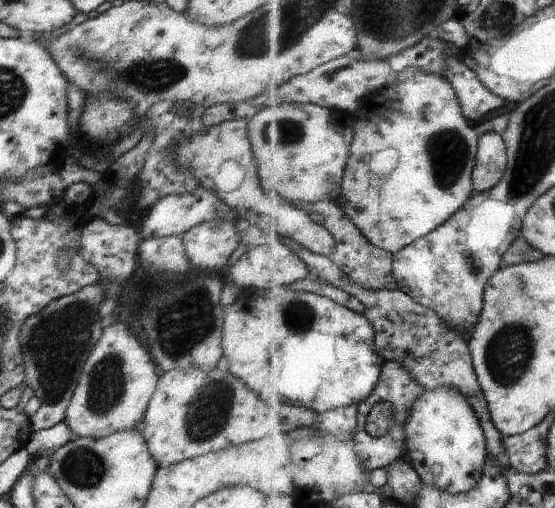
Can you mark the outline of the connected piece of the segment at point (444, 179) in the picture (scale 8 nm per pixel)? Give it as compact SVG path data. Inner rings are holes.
M408 67L400 73L395 85L382 91L389 99L377 97L377 105L363 111L359 123L355 123L357 137L343 191L349 201L337 202L376 246L396 254L435 231L469 204L476 193L474 173L482 136L469 125L455 86L446 75Z

